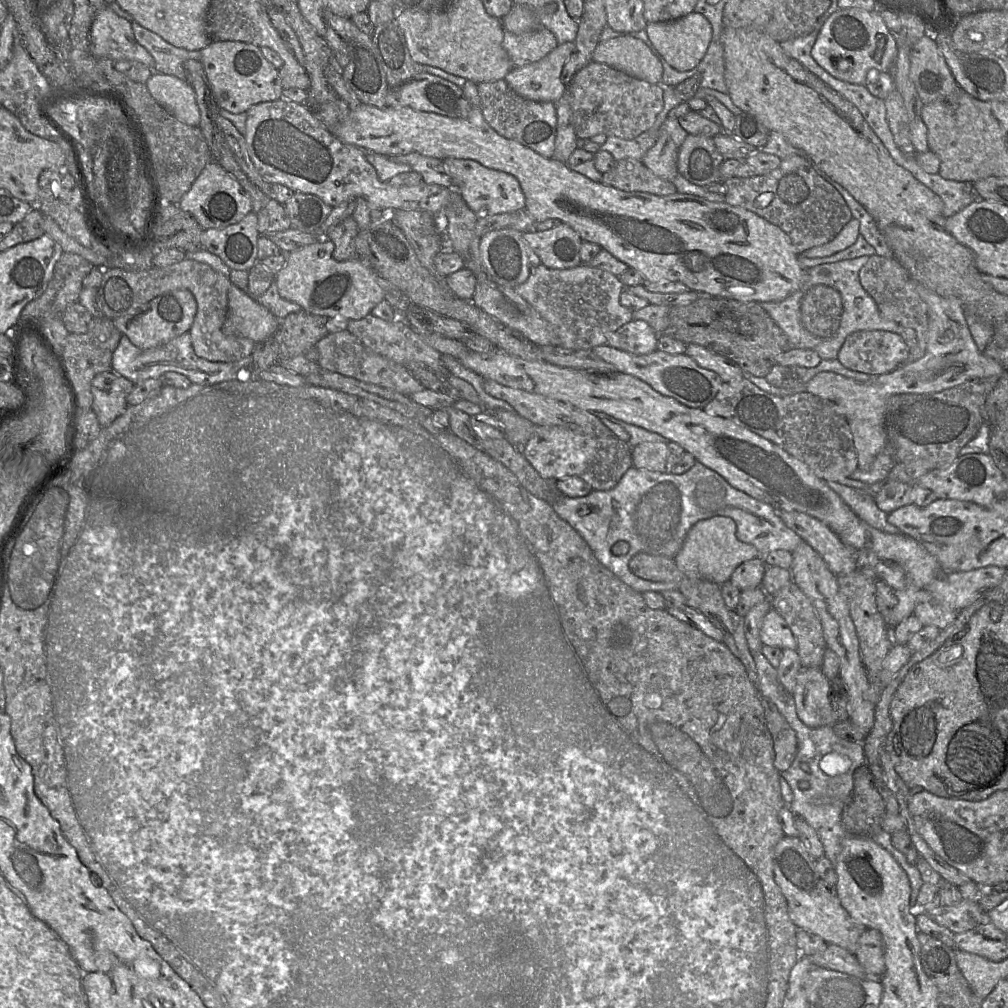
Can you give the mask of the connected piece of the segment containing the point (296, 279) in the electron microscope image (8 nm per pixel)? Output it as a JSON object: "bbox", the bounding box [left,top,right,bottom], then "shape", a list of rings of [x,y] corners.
{"bbox":[275,238,385,320],"shape":[[[328,238],[306,245],[291,253],[283,268],[275,275],[279,295],[298,304],[313,315],[344,317],[359,320],[370,314],[385,299],[385,291],[379,284],[378,273],[361,258],[338,262],[333,258],[335,245]]]}

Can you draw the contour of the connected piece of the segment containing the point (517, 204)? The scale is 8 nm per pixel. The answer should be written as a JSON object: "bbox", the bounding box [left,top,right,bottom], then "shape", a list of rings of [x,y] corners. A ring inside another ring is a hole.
{"bbox":[443,158,526,216],"shape":[[[448,158],[443,160],[446,170],[457,183],[456,190],[460,193],[468,207],[478,216],[492,216],[498,214],[518,213],[525,210],[526,198],[518,179],[506,172],[490,169],[472,159]]]}

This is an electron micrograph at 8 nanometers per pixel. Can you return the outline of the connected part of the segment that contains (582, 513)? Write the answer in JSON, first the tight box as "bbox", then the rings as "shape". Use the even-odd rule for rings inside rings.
{"bbox":[551,461,803,594],"shape":[[[698,461],[681,475],[632,466],[610,490],[593,491],[578,498],[563,496],[551,506],[561,519],[581,535],[602,565],[641,594],[678,590],[679,585],[674,582],[653,582],[636,576],[630,570],[631,559],[638,553],[674,559],[692,527],[705,519],[718,516],[732,518],[737,525],[738,540],[753,545],[759,552],[757,558],[763,560],[775,550],[792,553],[803,542],[784,524],[773,506],[734,488],[721,475]],[[618,542],[629,544],[625,555],[613,554],[612,549]]]}

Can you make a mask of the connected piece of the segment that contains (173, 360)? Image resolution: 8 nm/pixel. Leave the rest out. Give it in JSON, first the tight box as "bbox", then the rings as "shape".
{"bbox":[112,332,252,385],"shape":[[[189,332],[166,344],[142,350],[134,346],[126,335],[121,335],[112,355],[112,370],[130,380],[134,385],[149,378],[159,378],[166,372],[176,372],[187,377],[193,384],[219,384],[234,380],[252,368],[252,355],[234,362],[215,362],[197,356],[193,350]]]}

